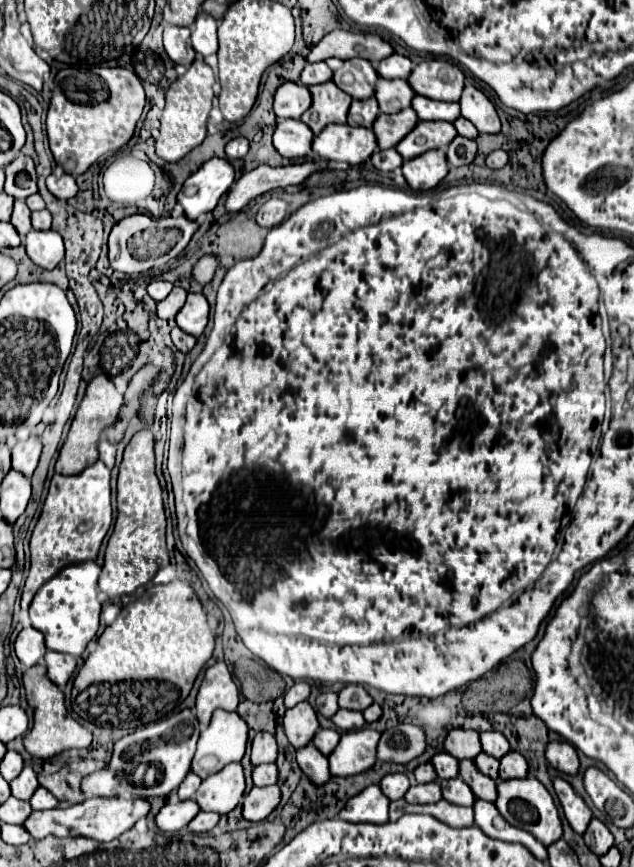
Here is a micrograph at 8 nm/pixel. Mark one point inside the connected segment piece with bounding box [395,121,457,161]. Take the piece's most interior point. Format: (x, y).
(428, 135)

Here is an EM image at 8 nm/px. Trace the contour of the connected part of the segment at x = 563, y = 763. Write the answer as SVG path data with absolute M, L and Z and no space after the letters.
M553 741L547 745L547 761L561 773L577 775L579 773L579 757L573 745Z

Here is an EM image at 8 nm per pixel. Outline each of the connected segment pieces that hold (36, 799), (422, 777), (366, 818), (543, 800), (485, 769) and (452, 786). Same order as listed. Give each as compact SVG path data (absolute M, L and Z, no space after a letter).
M37 787L35 795L29 799L29 803L31 803L31 807L35 811L39 811L39 809L55 809L59 805L59 801L45 787Z
M423 763L415 769L415 779L417 783L431 783L431 781L437 781L437 773L431 763Z
M369 785L359 795L351 797L347 805L341 809L339 817L343 821L353 823L387 823L387 811L389 811L389 799L383 795L379 785Z
M535 777L501 781L497 791L499 791L499 799L495 801L495 807L499 809L499 813L503 815L503 819L507 823L511 823L511 825L515 825L519 829L529 831L545 847L555 843L555 839L563 837L563 827L561 827L561 819L557 817L557 807L553 803L553 797Z
M479 753L475 757L475 765L479 767L479 771L491 779L499 779L499 761L487 753Z
M447 779L447 781L439 781L441 789L443 789L443 799L453 803L453 805L465 805L465 807L473 807L475 803L475 795L469 789L469 785L461 779Z

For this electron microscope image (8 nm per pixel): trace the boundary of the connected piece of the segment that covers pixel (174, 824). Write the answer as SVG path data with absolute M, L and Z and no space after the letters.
M185 800L177 801L177 803L167 803L159 815L155 817L155 823L161 831L179 831L183 827L187 827L187 823L199 813L199 805L195 805L195 801Z

